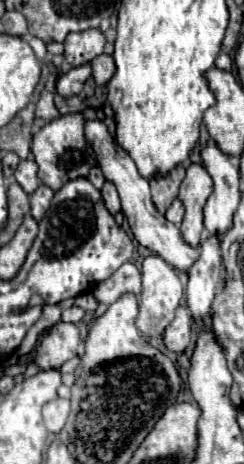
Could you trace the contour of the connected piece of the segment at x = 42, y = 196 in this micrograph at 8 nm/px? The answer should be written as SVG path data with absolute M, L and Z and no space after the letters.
M40 185L32 195L30 195L30 207L32 207L32 217L40 221L50 207L50 201L54 197L54 191L48 185Z

